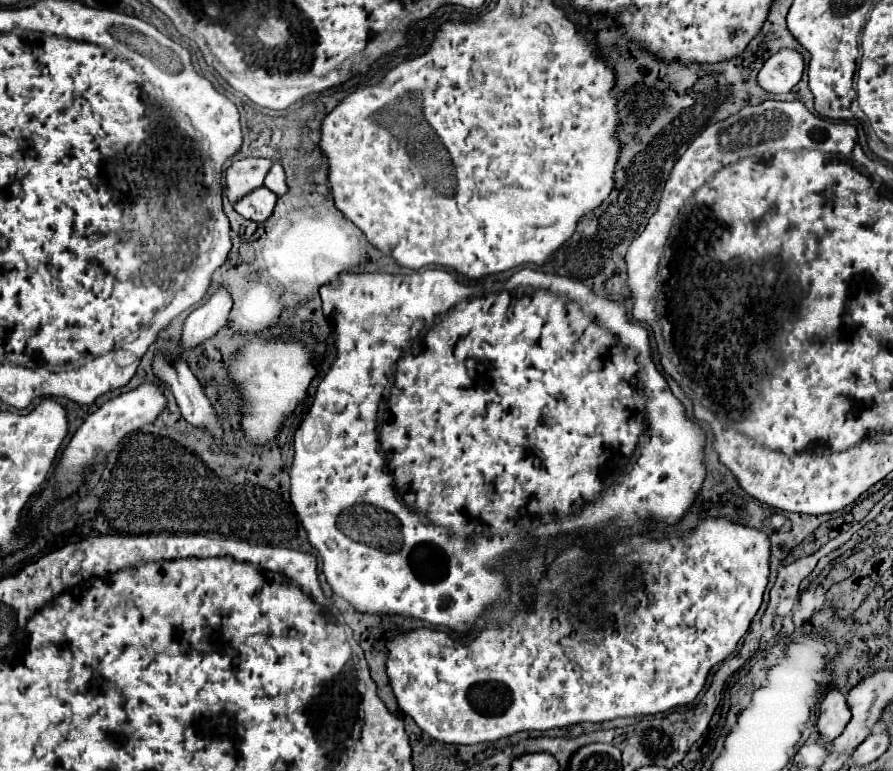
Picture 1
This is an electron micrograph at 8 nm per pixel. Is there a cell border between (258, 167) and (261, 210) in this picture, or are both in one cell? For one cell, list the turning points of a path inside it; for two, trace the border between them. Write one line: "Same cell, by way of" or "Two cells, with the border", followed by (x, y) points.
Two cells, with the border (233, 205), (235, 203), (239, 203), (241, 199), (244, 199), (244, 196), (251, 195), (253, 191), (256, 191), (263, 185)

